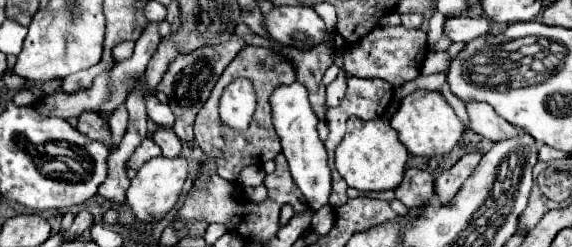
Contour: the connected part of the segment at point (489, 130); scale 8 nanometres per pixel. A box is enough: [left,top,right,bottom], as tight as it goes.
[465,100,515,142]

